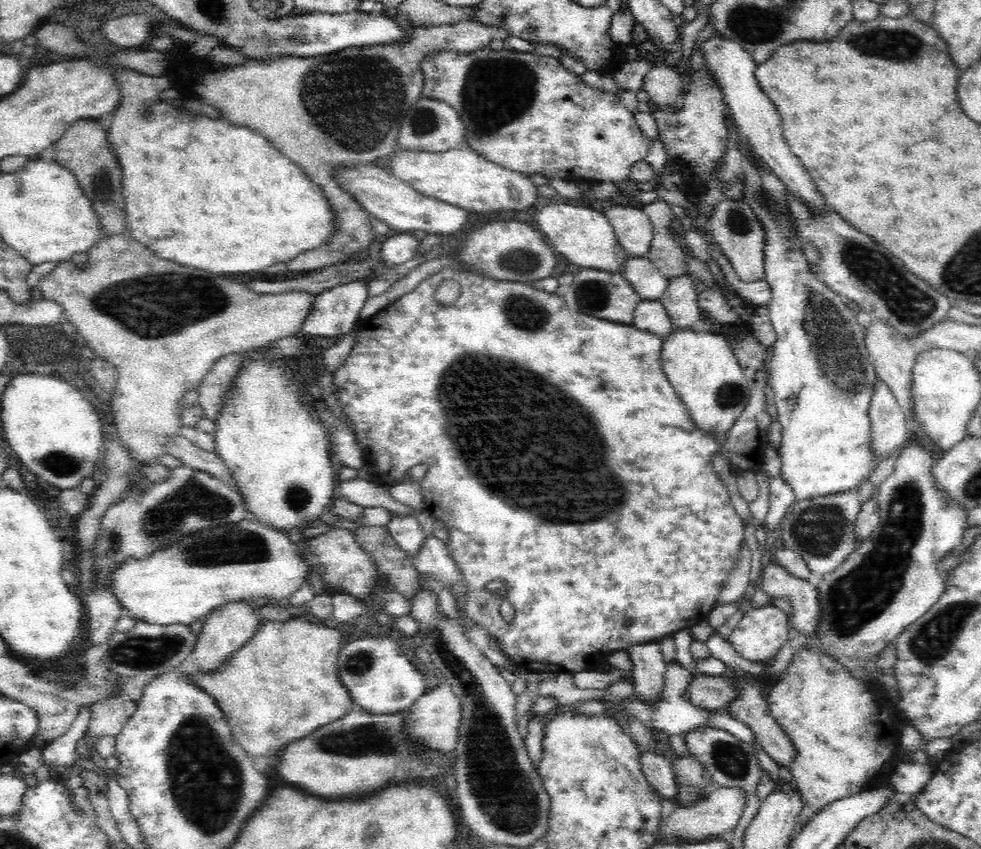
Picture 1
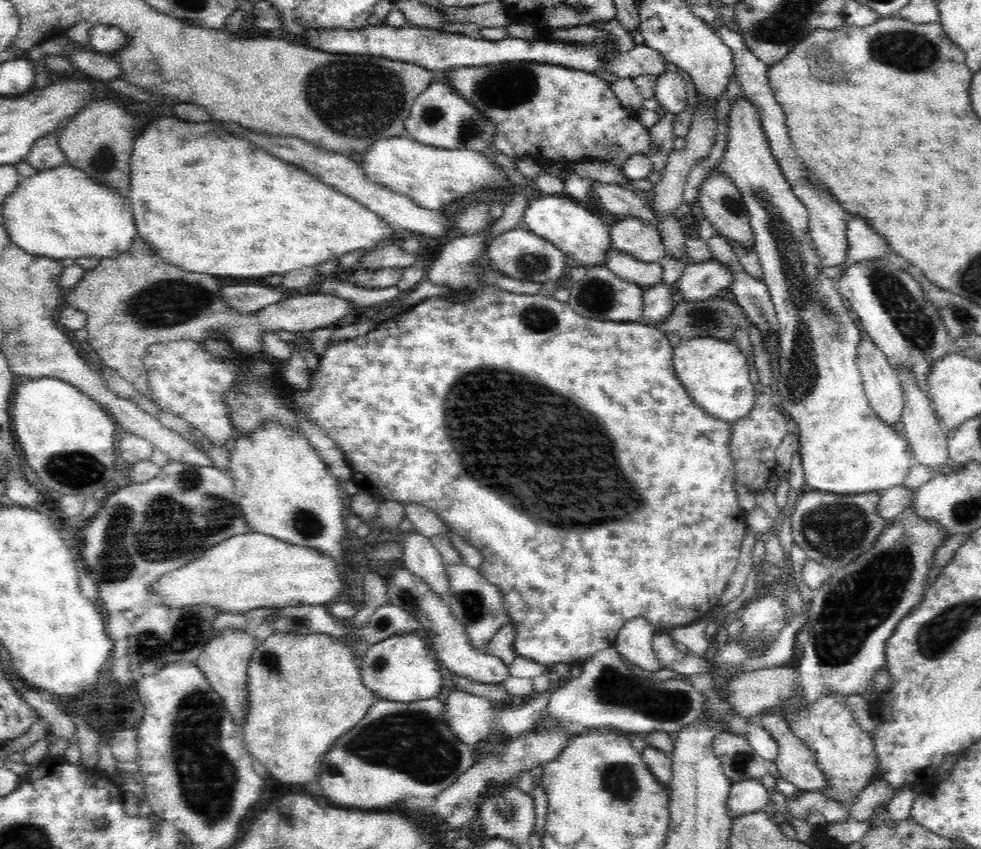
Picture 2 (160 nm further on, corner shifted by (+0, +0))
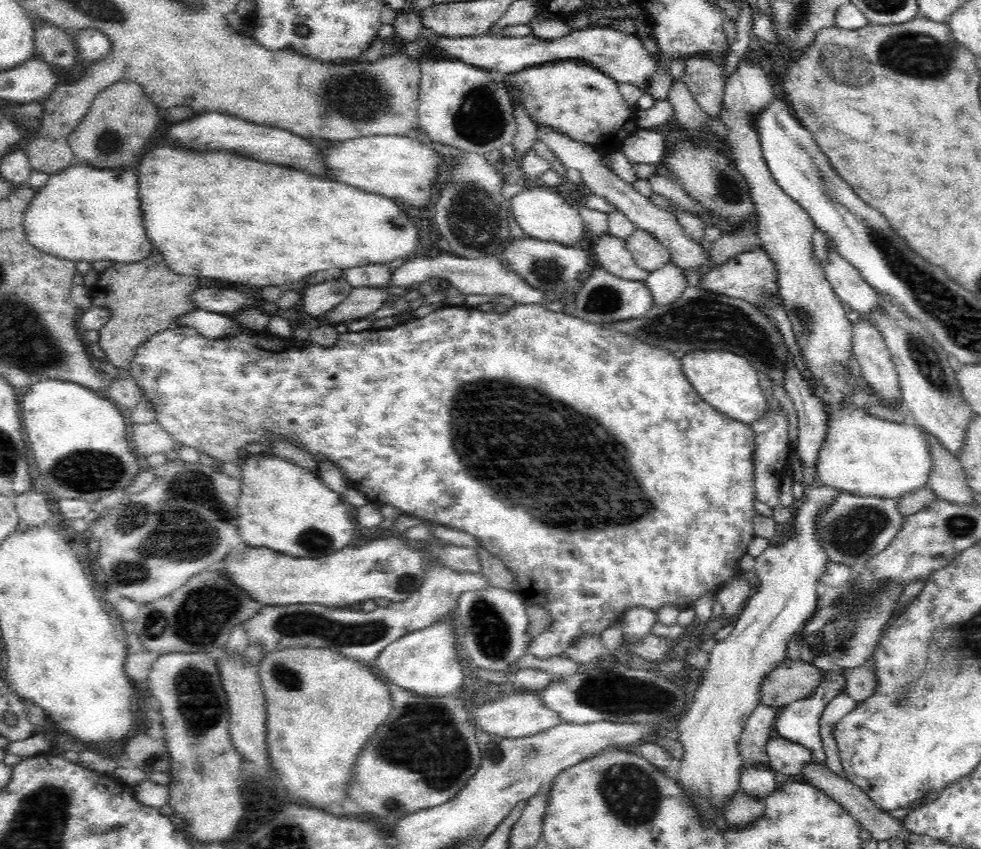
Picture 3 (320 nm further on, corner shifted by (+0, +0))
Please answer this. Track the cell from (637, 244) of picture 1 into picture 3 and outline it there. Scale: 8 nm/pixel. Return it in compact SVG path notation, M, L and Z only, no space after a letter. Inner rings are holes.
M636 229L625 241L626 248L632 253L638 268L647 274L671 262L666 247L645 230Z

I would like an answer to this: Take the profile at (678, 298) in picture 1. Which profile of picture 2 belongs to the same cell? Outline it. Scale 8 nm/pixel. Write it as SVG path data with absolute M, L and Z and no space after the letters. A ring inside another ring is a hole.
M716 259L703 263L690 262L676 282L675 298L700 302L731 289L732 282L734 273L730 271L730 267Z

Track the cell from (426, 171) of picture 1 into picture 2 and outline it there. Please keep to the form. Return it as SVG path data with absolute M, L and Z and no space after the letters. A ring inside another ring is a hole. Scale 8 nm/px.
M402 135L374 142L372 148L362 155L359 165L368 180L407 196L420 208L439 210L458 198L478 192L480 188L508 188L510 180L505 173L495 169L491 162L490 156L484 153L434 148Z

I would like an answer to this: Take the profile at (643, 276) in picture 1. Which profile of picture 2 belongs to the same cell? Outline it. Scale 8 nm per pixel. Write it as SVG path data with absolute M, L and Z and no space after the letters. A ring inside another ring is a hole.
M614 246L607 250L604 265L618 278L634 283L642 290L658 284L662 279L662 266L659 262L640 262Z

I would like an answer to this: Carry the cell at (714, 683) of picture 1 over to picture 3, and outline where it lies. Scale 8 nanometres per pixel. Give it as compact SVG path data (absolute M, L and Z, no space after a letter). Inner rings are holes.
M783 660L776 670L766 676L760 688L760 702L774 707L785 707L791 702L796 702L812 694L812 690L820 684L820 669L816 669L810 660Z

